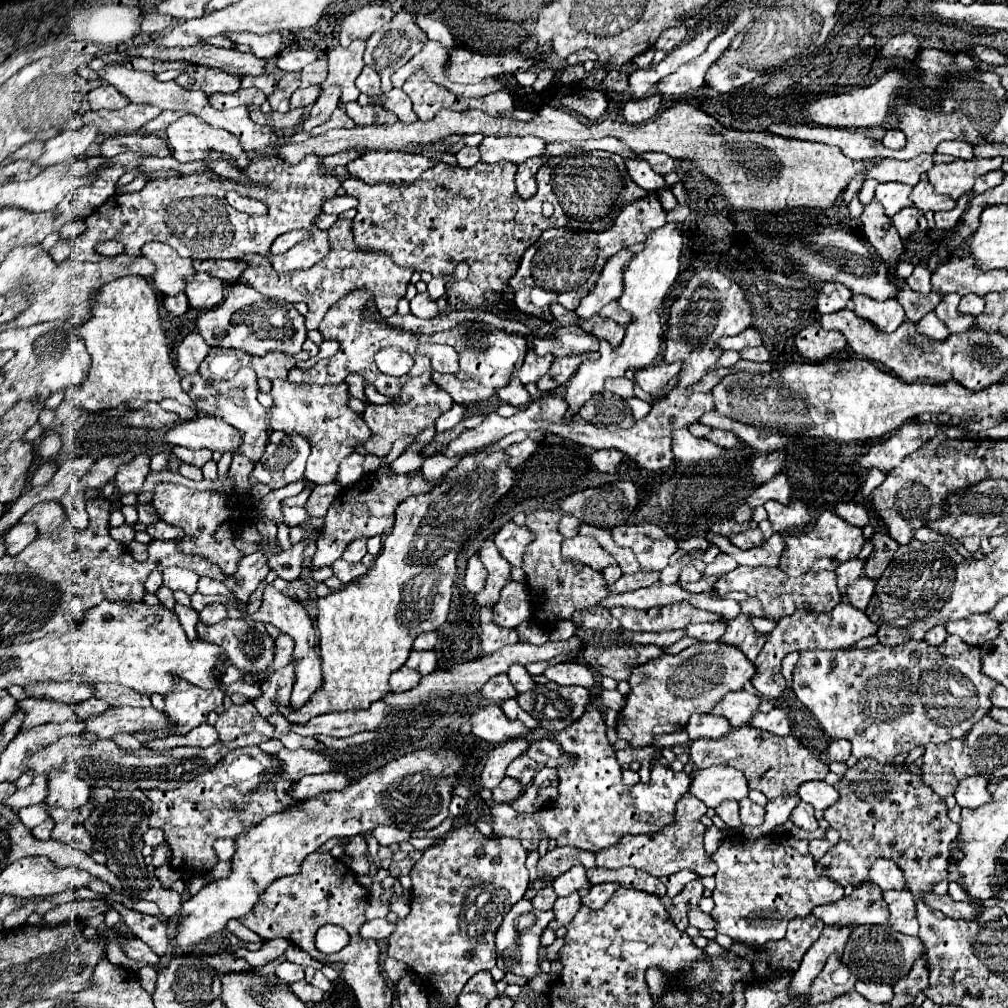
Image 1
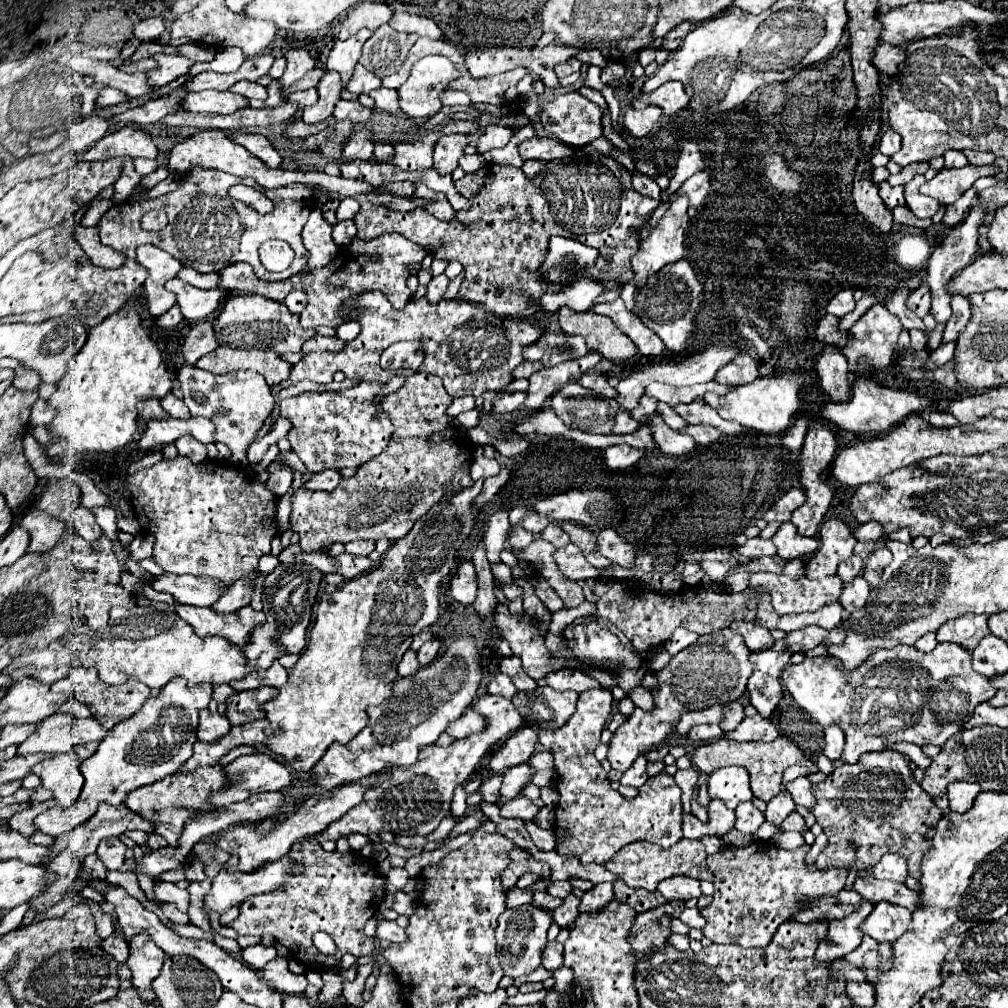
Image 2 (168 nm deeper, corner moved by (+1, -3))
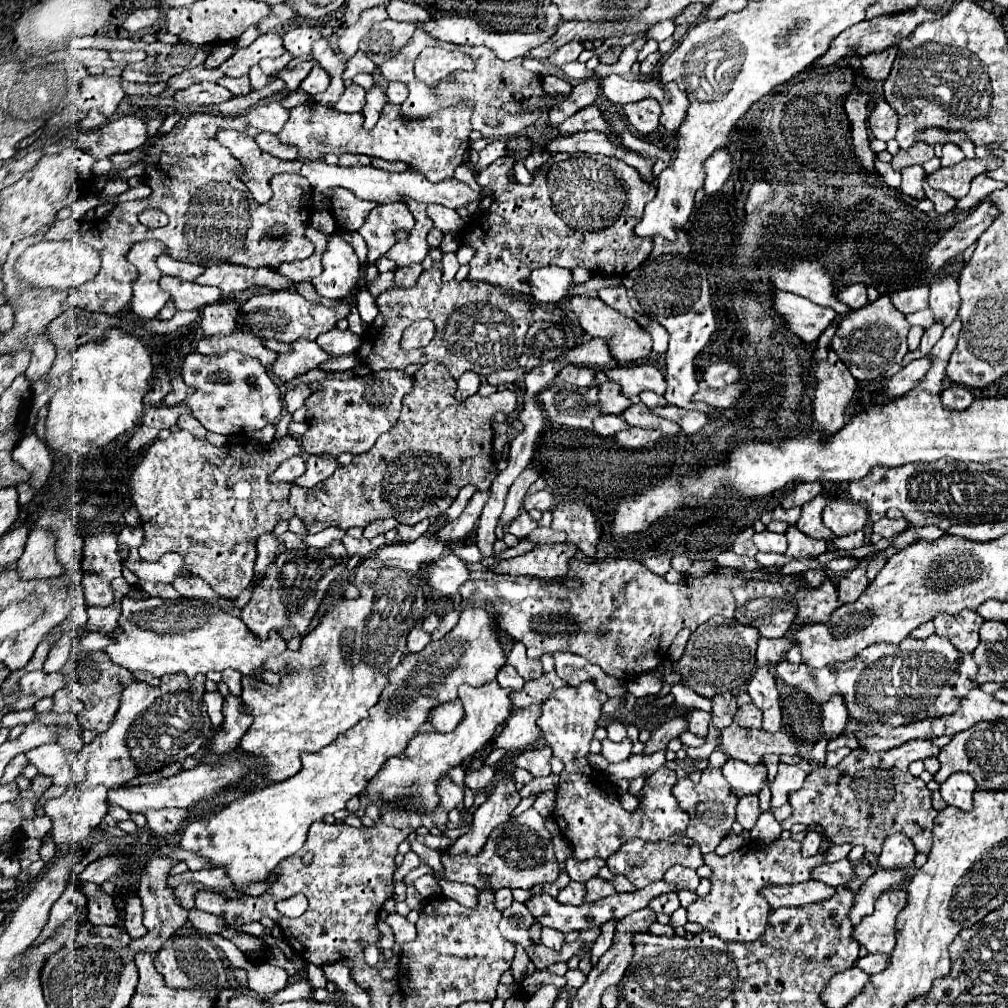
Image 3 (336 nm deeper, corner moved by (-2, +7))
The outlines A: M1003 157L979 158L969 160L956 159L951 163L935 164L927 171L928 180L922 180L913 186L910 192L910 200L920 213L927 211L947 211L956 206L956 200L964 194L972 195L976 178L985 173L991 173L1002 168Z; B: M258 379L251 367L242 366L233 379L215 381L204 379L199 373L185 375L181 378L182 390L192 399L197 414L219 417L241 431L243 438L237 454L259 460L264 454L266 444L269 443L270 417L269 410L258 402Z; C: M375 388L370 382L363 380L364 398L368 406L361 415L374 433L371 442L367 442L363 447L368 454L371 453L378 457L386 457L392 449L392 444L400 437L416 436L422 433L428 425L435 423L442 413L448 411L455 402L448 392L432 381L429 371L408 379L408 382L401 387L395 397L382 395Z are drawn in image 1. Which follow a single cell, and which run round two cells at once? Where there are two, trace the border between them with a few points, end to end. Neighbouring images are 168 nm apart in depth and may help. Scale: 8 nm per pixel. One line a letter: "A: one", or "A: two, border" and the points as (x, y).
A: two, border (928, 180), (937, 193), (946, 194), (955, 200)
B: one
C: two, border (395, 397), (396, 400), (390, 404), (367, 403)

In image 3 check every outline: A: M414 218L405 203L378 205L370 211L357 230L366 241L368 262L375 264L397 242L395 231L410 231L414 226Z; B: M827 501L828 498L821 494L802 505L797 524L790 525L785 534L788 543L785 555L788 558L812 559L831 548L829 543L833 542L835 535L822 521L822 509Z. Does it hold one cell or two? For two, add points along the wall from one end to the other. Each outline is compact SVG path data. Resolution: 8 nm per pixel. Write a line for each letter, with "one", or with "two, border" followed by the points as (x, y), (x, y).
A: one
B: two, border (794, 525), (807, 535), (824, 539), (828, 543)

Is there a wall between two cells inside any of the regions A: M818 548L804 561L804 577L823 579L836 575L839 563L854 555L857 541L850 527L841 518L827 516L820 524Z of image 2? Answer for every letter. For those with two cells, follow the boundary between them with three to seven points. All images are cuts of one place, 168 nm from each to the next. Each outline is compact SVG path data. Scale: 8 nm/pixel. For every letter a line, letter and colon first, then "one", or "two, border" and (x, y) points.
A: one

